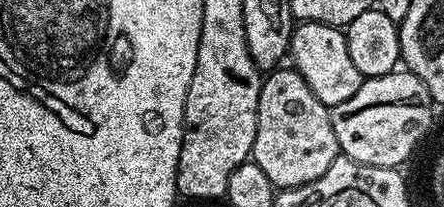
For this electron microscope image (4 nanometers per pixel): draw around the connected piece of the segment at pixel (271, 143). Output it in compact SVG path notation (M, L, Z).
M280 67L272 69L262 78L263 86L259 92L257 103L257 131L253 139L250 160L265 171L269 183L273 183L276 190L301 187L305 183L313 183L313 179L321 179L325 171L333 163L333 159L340 156L337 135L333 131L331 109L317 95L309 89L309 83L294 67Z

